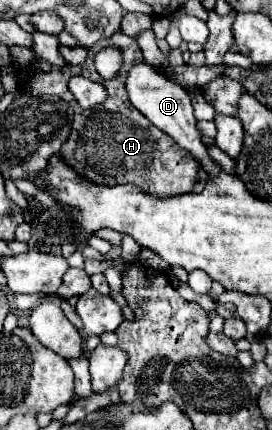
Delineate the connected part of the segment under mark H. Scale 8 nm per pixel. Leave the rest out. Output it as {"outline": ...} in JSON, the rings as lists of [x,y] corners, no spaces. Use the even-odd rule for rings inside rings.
{"outline":[[[117,30],[109,40],[99,40],[95,44],[95,48],[105,48],[107,44],[121,46],[123,60],[125,60],[119,76],[113,80],[99,78],[95,64],[93,64],[93,54],[89,52],[89,60],[85,60],[85,64],[81,68],[65,66],[65,68],[53,68],[47,74],[35,72],[35,74],[29,74],[29,80],[25,82],[27,92],[31,92],[31,94],[55,94],[55,96],[67,100],[69,106],[75,110],[73,132],[61,148],[65,162],[73,170],[77,170],[81,176],[85,176],[87,180],[97,182],[97,184],[111,186],[111,184],[129,184],[131,182],[131,184],[141,186],[147,194],[153,194],[159,198],[165,198],[165,196],[169,198],[169,196],[191,192],[195,182],[197,182],[197,170],[199,170],[197,160],[191,158],[189,152],[177,146],[174,140],[164,132],[160,132],[157,138],[157,126],[153,126],[141,112],[137,112],[137,108],[131,106],[127,96],[117,96],[117,86],[119,88],[125,86],[125,76],[131,68],[131,62],[143,62],[141,50],[139,50],[135,38],[129,38],[127,34]],[[77,74],[83,74],[89,80],[105,86],[107,98],[103,104],[93,106],[89,110],[83,110],[77,104],[75,96],[67,88],[69,78],[77,76]],[[81,144],[93,144],[93,156],[101,156],[101,160],[73,160],[73,152],[85,152],[85,148],[81,148]],[[65,152],[69,152],[69,156],[65,156]]]}

